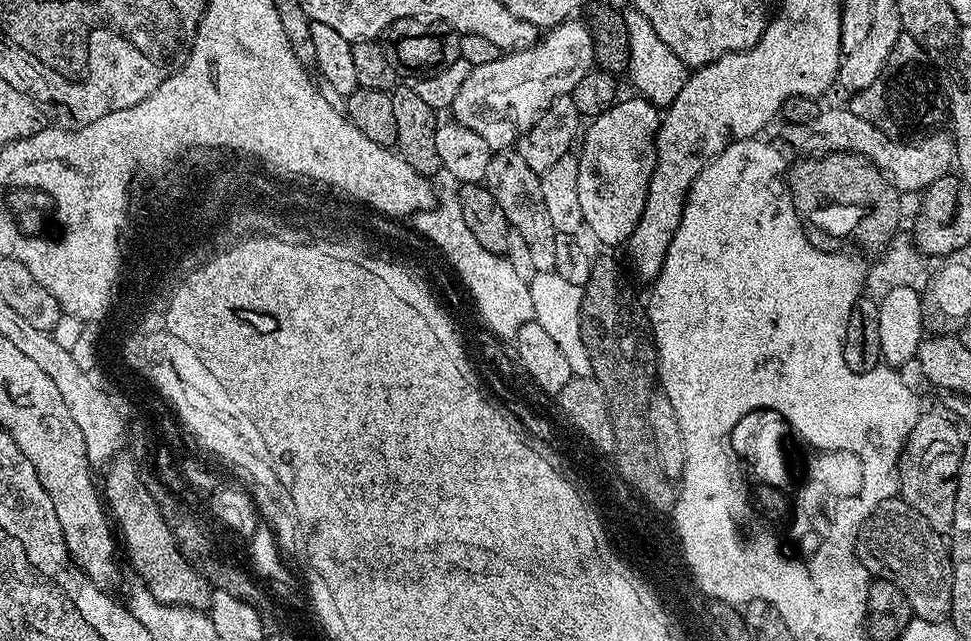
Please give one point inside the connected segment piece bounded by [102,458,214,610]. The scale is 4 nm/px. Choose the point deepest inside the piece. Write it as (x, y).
(150, 545)

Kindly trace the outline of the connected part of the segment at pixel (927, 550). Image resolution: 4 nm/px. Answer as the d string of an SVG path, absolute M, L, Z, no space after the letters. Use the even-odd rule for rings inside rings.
M899 498L880 500L871 509L860 533L856 553L873 577L894 582L912 607L917 620L943 620L952 610L952 557L936 532L909 504Z

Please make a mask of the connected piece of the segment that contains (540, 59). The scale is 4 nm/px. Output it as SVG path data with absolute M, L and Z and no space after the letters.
M573 18L571 20L563 20L561 24L556 25L555 28L547 29L545 38L537 39L535 45L531 48L518 48L514 52L501 54L498 62L489 62L486 66L472 67L470 74L466 78L466 82L462 84L462 90L458 90L458 94L454 98L452 107L450 109L451 119L455 123L461 124L466 130L474 130L474 134L482 134L482 138L486 138L486 142L492 147L493 153L500 154L505 150L511 149L516 141L530 130L530 126L534 126L534 122L546 110L546 106L550 106L550 102L554 102L554 98L559 96L571 96L574 86L578 86L578 82L582 82L582 78L586 78L586 74L593 71L596 63L596 39L592 36L592 28L589 25L584 25L580 18Z

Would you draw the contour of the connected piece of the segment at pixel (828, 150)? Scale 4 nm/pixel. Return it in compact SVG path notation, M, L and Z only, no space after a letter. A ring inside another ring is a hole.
M847 106L825 107L818 114L818 118L814 118L814 122L794 124L785 129L785 138L792 143L794 151L800 152L796 154L859 156L861 160L866 160L880 169L881 174L904 194L908 194L908 192L923 193L924 189L929 188L938 178L949 175L954 164L954 141L951 135L932 136L936 134L928 134L923 138L913 139L911 142L895 140L882 134L882 130L878 130L878 126L870 126L870 122L858 118L858 114L851 112Z

